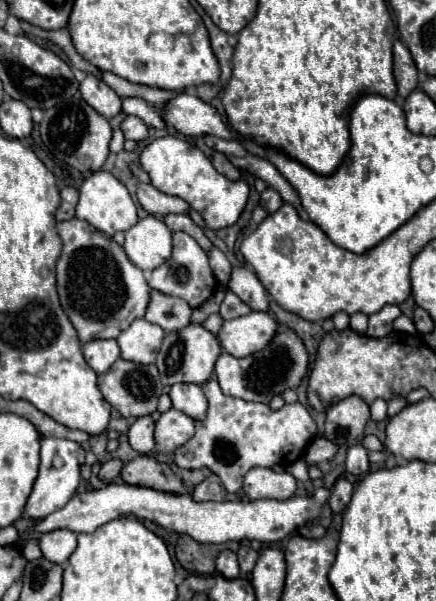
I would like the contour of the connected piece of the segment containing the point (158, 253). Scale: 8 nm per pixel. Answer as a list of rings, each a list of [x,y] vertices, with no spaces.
[[[157,216],[139,220],[125,232],[125,254],[141,270],[155,270],[171,256],[171,230]]]

